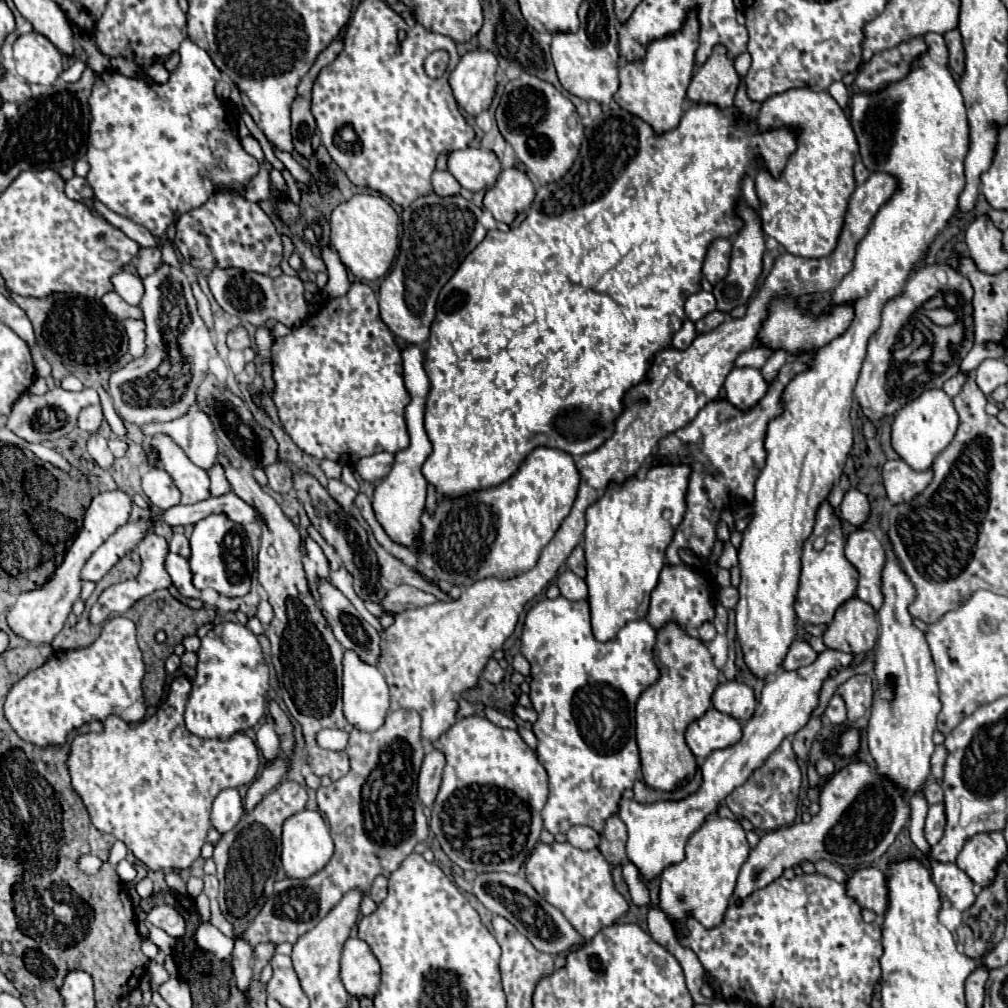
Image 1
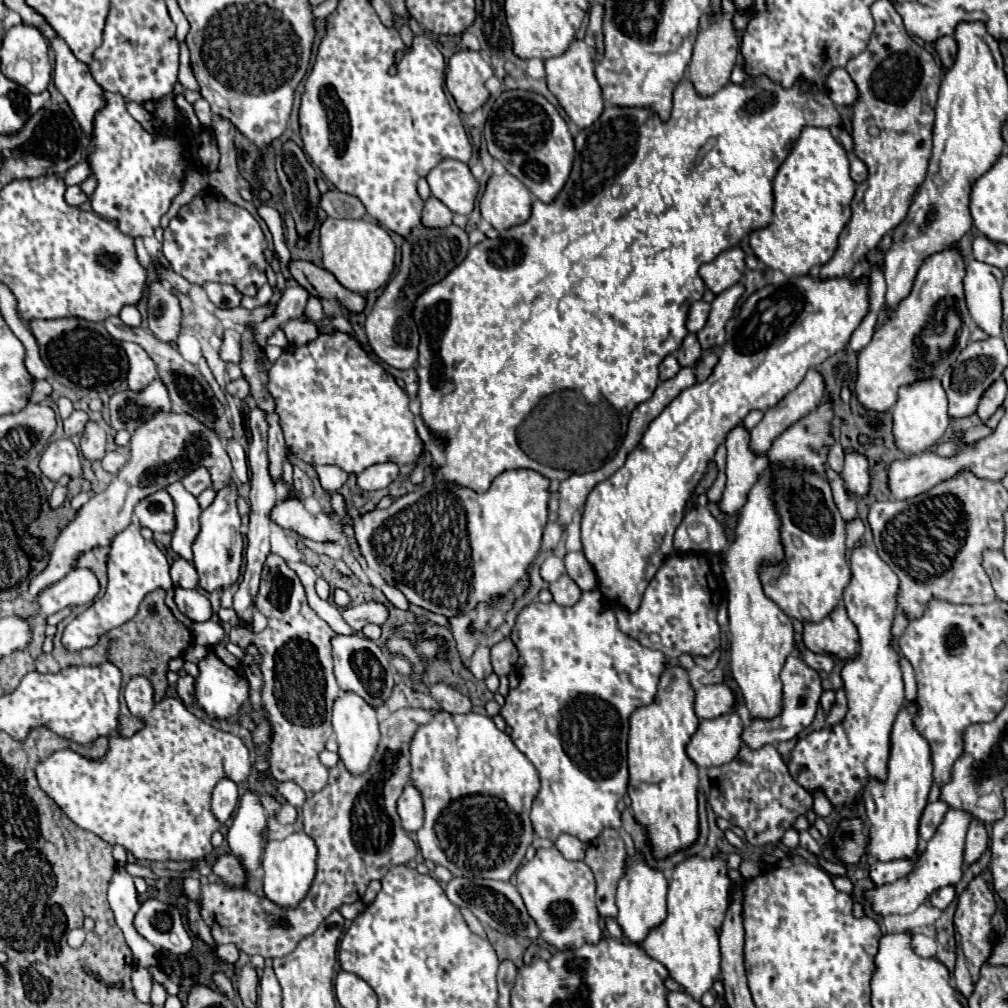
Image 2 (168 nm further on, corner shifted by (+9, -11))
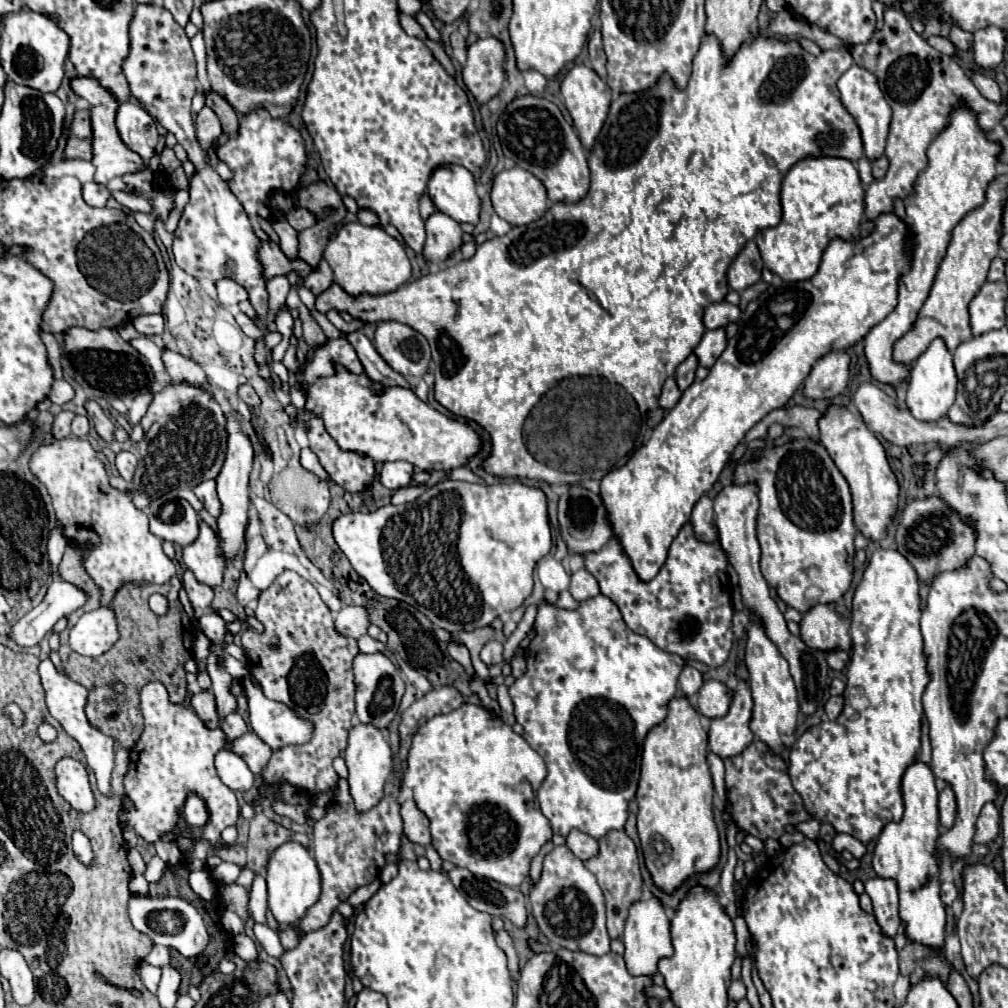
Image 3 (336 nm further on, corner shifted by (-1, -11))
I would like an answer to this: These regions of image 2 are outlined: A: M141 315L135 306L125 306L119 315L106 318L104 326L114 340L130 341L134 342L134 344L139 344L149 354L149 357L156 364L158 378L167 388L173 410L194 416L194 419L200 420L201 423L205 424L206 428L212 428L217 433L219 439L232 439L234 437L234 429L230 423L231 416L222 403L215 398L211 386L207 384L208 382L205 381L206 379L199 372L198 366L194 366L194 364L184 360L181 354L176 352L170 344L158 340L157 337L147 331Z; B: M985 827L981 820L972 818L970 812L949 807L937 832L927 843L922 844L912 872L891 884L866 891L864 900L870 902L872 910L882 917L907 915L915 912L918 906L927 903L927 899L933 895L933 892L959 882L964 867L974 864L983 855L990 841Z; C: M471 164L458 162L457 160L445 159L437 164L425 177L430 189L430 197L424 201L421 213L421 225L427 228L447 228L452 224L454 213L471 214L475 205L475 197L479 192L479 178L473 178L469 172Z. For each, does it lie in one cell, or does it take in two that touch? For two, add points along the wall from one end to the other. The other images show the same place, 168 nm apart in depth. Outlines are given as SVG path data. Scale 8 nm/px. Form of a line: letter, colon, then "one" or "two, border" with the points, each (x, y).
A: two, border (118, 315), (128, 325), (143, 326)
B: two, border (972, 818), (965, 835), (963, 848), (964, 866)
C: two, border (430, 197), (436, 197), (453, 213)

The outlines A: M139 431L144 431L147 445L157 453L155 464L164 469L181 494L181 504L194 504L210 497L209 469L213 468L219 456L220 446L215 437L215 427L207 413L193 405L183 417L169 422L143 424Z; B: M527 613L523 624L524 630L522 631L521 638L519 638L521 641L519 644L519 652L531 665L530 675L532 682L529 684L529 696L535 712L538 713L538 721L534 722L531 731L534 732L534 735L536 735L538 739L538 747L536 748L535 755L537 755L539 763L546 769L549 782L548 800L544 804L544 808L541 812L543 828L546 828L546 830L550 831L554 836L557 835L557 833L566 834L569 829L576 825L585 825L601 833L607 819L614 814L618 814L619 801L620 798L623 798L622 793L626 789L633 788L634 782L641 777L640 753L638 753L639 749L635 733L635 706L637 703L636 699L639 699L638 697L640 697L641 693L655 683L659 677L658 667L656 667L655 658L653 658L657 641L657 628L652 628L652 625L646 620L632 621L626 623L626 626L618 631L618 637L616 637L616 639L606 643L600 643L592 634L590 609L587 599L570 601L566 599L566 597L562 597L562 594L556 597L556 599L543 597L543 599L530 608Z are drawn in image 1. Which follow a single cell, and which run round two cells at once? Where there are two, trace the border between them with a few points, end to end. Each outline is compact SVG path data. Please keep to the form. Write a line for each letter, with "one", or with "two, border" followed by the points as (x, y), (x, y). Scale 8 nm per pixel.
A: two, border (147, 439), (152, 434), (165, 433), (197, 466), (208, 472)
B: one

